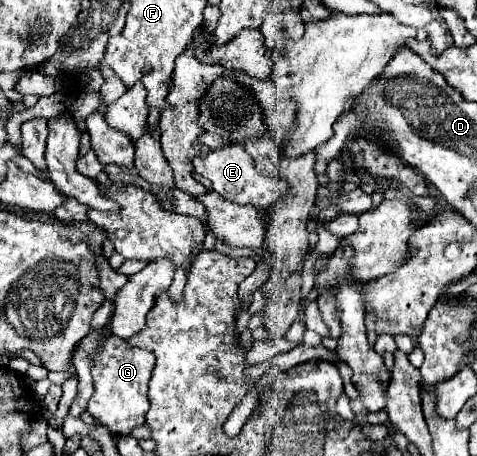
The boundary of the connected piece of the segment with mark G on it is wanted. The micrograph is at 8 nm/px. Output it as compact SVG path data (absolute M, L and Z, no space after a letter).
M107 337L101 347L93 353L93 395L89 399L89 415L93 415L101 425L107 427L117 436L128 435L133 428L143 425L145 413L149 411L147 385L151 379L151 371L155 367L155 355L151 351L131 347L125 339Z

